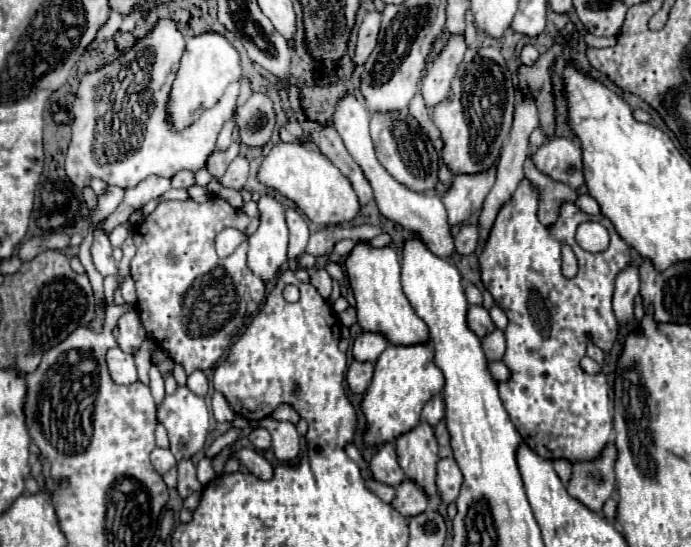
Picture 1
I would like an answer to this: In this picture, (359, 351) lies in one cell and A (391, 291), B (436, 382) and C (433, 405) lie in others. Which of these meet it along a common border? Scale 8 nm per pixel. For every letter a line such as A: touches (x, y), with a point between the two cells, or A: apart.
A: touches (377, 332)
B: touches (381, 352)
C: apart

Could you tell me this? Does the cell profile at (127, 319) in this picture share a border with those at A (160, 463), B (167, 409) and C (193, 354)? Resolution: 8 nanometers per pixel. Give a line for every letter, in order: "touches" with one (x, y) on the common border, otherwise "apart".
A: apart
B: apart
C: touches (141, 323)

